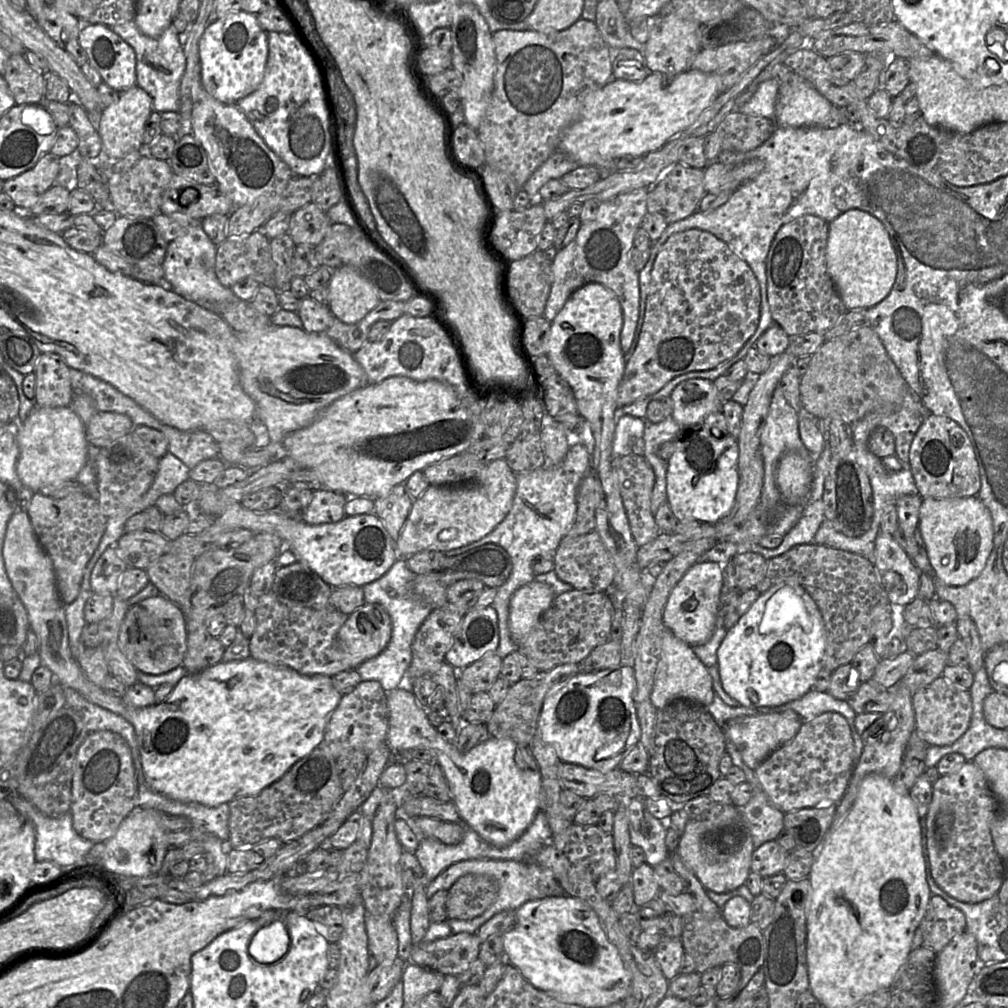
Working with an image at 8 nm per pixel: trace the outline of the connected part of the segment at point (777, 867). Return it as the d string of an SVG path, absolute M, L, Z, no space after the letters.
M776 840L764 842L754 849L751 858L751 871L761 877L783 873L789 852Z

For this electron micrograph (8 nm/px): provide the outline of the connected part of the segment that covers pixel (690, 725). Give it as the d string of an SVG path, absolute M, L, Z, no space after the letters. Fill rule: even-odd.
M678 699L657 710L654 732L654 747L649 759L648 775L655 781L661 794L674 806L683 806L687 801L708 795L711 787L721 777L719 762L725 750L726 737L713 716L694 701Z

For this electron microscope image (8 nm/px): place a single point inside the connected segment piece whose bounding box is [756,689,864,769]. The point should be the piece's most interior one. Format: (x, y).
(813, 703)

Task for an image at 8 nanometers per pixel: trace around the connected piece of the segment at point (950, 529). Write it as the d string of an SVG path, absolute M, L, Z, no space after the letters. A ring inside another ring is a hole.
M923 498L918 529L934 575L949 586L964 586L985 568L993 548L993 523L990 511L978 498Z

